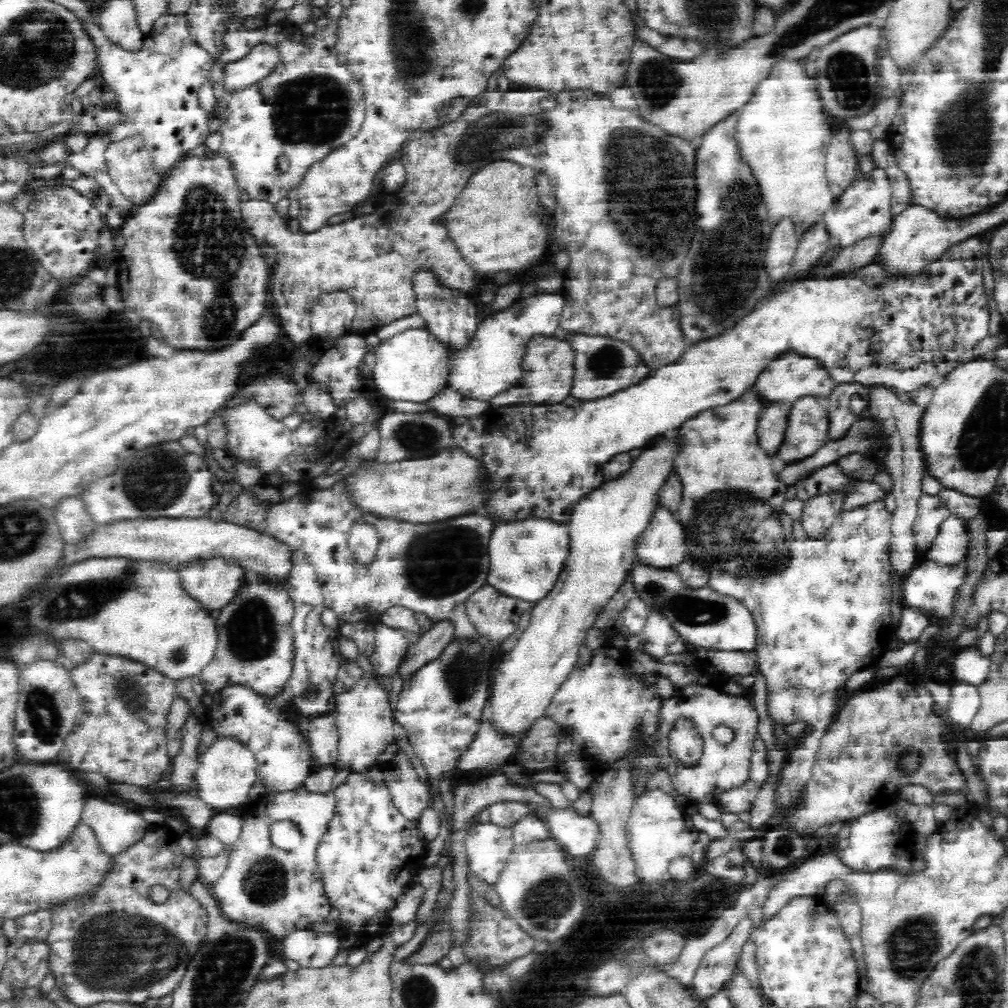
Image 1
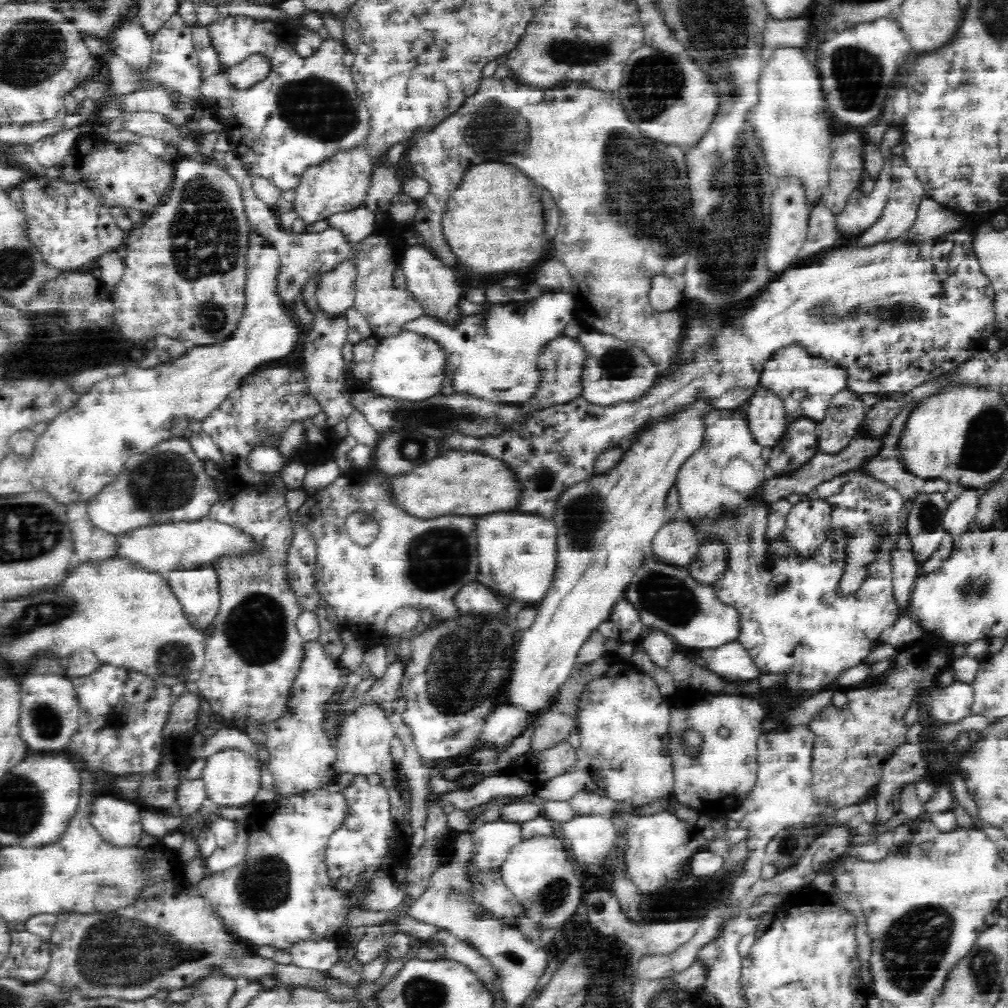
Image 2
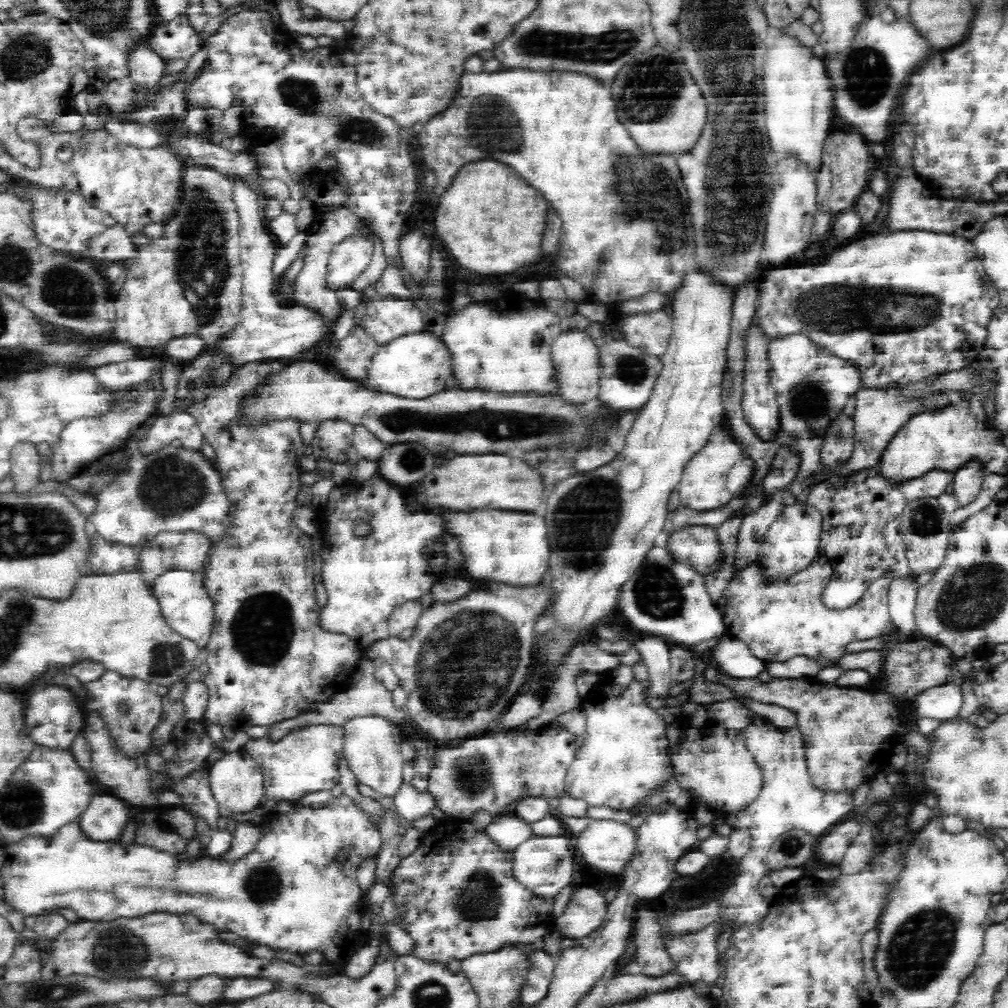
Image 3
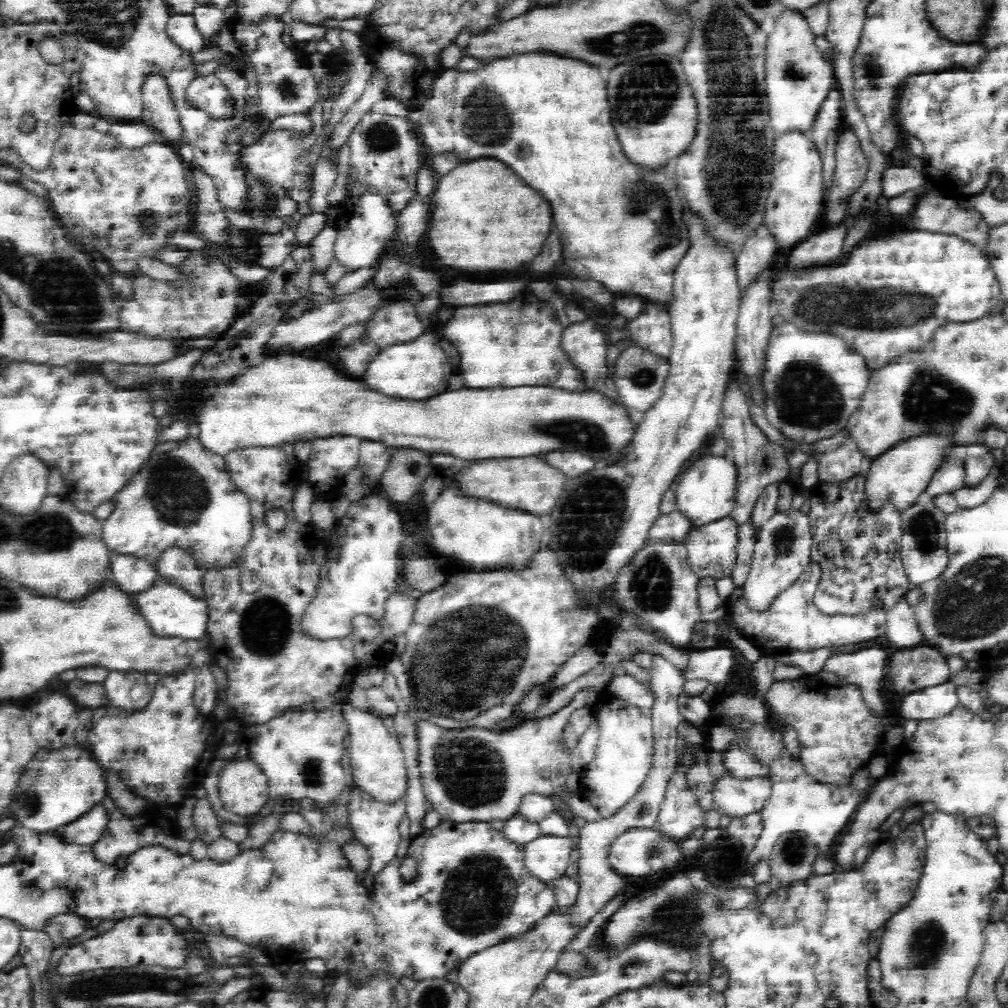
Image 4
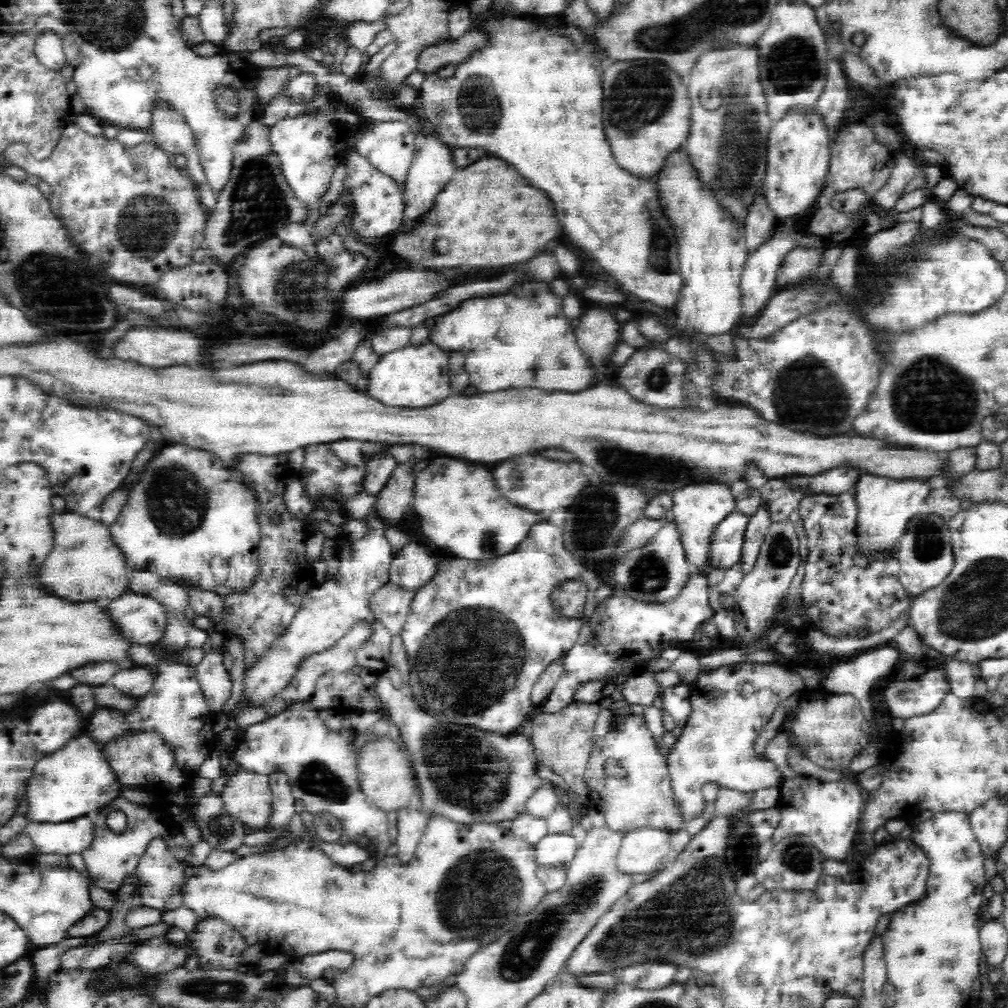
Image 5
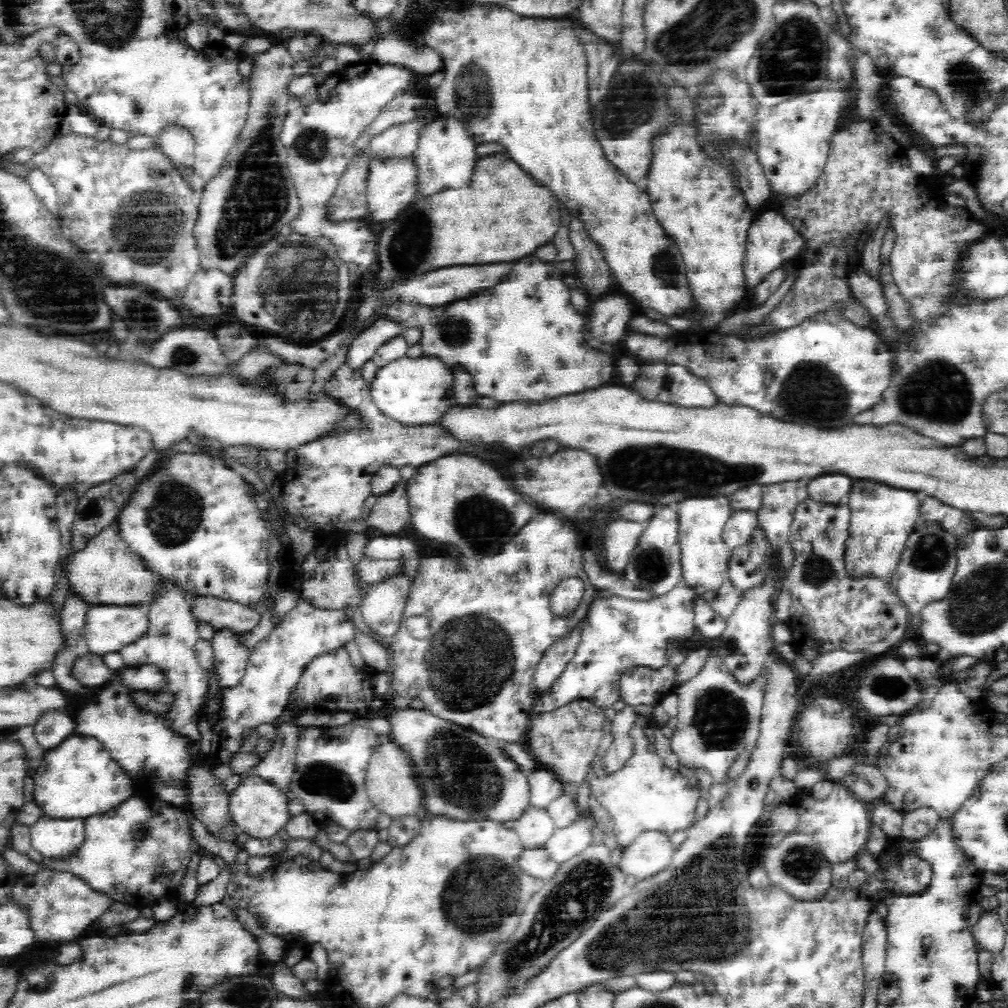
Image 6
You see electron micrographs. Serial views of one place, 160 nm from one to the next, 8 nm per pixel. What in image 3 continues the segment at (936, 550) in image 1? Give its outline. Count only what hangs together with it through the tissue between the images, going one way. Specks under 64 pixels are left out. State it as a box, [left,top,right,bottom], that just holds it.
[953,460,986,508]

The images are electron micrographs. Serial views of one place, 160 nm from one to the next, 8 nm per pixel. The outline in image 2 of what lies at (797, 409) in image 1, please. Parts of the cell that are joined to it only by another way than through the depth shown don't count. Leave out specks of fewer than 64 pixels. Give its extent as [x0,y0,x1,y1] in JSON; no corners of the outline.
[767,415,818,474]

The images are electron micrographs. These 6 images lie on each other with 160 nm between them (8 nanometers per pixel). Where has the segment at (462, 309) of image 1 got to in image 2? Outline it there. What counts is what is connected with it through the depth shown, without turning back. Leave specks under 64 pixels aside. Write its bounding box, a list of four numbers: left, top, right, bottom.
[400,244,464,326]

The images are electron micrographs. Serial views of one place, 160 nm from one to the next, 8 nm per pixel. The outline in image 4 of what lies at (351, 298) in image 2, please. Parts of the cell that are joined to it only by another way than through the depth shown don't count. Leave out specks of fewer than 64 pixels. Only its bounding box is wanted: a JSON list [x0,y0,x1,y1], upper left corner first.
[332,182,396,272]

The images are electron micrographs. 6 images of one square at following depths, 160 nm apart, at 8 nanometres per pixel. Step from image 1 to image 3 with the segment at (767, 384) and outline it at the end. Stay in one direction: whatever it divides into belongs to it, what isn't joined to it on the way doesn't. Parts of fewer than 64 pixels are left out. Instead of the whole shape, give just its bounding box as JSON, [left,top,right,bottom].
[768,334,860,438]

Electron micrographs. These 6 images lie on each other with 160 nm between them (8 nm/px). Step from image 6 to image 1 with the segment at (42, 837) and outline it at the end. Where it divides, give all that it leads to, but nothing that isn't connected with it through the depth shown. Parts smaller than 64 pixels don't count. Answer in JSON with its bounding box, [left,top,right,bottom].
[81,798,149,858]

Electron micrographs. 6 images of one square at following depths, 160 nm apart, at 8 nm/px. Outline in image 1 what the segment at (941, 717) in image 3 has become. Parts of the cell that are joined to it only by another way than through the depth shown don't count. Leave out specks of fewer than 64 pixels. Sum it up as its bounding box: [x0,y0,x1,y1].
[948,682,981,727]

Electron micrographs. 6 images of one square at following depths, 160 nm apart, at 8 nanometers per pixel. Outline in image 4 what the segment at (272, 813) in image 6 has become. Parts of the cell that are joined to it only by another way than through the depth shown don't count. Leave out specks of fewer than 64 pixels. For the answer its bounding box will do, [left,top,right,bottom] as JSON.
[218,760,269,817]

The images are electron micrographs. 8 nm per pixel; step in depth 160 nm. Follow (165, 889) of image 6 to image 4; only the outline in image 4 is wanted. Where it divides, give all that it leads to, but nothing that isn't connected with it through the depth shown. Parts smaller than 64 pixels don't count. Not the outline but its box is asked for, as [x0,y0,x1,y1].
[92,796,190,863]

